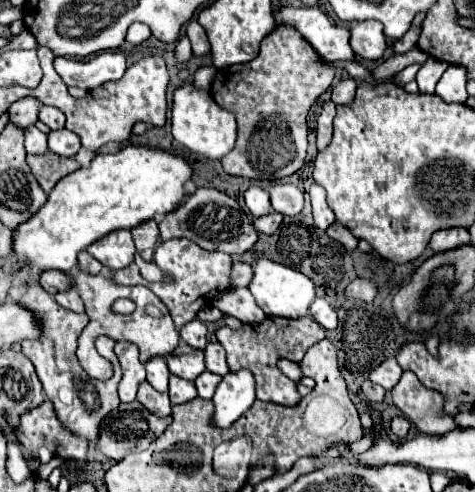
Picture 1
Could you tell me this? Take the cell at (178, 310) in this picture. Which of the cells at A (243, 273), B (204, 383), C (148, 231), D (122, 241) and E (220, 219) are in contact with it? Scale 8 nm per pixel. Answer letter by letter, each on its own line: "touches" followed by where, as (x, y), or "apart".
A: touches (229, 273)
B: apart
C: touches (156, 250)
D: touches (123, 268)
E: touches (199, 246)

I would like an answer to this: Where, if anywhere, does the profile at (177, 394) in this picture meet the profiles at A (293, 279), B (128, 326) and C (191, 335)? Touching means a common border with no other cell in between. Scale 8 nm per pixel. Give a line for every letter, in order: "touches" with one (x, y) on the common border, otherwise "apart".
A: apart
B: apart
C: apart

